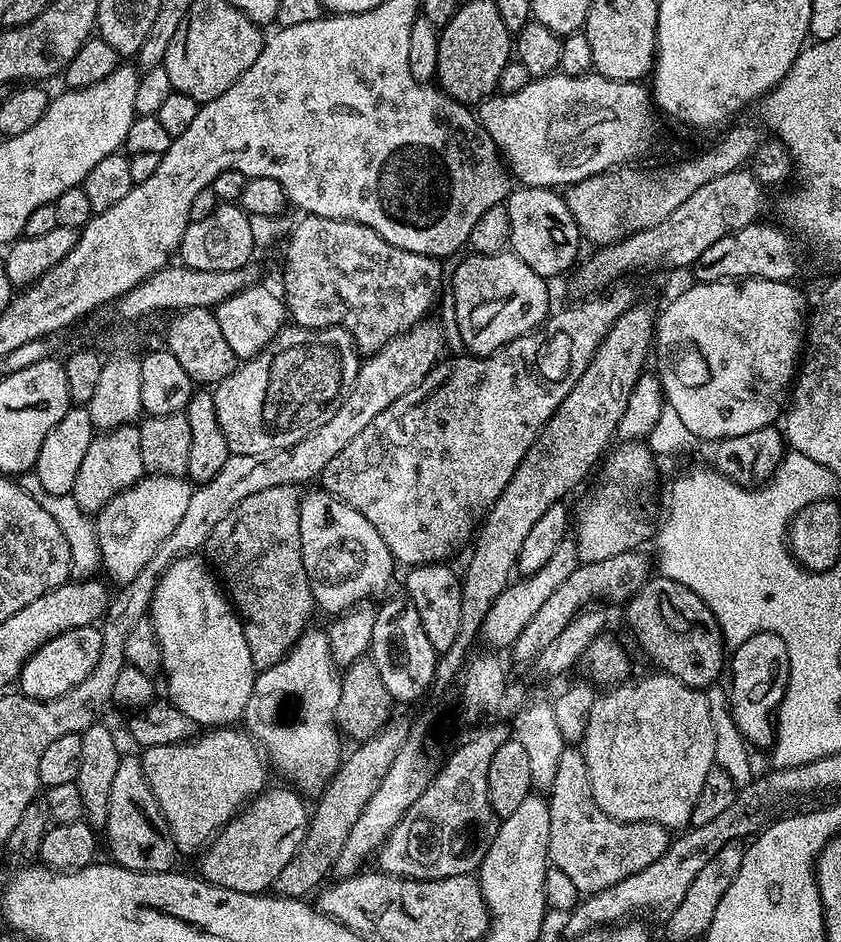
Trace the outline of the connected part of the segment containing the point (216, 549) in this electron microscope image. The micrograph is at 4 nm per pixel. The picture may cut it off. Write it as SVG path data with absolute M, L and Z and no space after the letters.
M294 484L270 486L270 490L258 490L258 494L250 494L250 498L242 498L242 502L238 502L238 506L234 506L234 510L230 510L230 514L226 514L226 518L222 518L222 522L218 522L218 526L214 526L214 530L208 536L206 545L206 553L208 552L208 556L206 555L207 563L211 565L215 575L222 581L223 587L230 597L230 603L239 615L240 624L246 634L246 646L250 646L250 658L258 670L274 666L295 646L304 629L309 627L311 620L308 619L311 618L312 612L314 613L310 582L306 578L306 566L302 562L302 542L300 541L300 527L298 526L301 495L301 489Z

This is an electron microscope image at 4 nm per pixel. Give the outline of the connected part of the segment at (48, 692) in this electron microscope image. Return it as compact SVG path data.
M99 627L71 628L58 638L46 642L28 659L18 677L19 691L35 700L50 702L66 694L66 690L74 690L74 686L78 686L78 682L82 682L82 678L86 678L86 674L94 670L101 650L102 638Z

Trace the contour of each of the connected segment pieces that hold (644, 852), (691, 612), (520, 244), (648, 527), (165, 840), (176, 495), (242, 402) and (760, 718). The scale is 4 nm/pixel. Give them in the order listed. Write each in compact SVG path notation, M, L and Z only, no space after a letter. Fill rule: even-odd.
M565 746L562 750L547 802L550 814L548 859L551 867L562 870L562 874L574 881L581 894L606 890L630 878L630 874L646 870L650 862L658 862L658 858L666 854L670 843L669 829L645 820L615 820L594 802L586 758L579 747Z
M656 574L647 580L631 600L627 601L624 616L636 644L657 664L657 669L678 678L686 686L708 690L726 668L726 638L720 632L712 611L678 582Z
M516 186L509 192L506 203L510 214L510 251L539 276L553 278L563 272L571 273L577 263L582 237L567 199L551 188Z
M624 442L619 445L621 448L613 447L611 449L610 455L612 457L605 459L603 461L602 467L604 466L604 481L600 484L600 493L597 494L593 500L588 500L584 504L584 509L580 513L575 513L574 516L574 532L576 528L576 536L574 535L574 547L576 549L576 556L581 560L581 562L586 564L593 564L594 562L602 562L606 558L614 558L618 554L623 552L631 552L633 550L639 549L641 546L639 544L644 544L653 539L654 529L658 524L658 516L656 520L656 464L657 461L654 459L652 451L648 449L647 443L644 442Z
M121 755L118 762L118 770L114 773L114 782L110 789L110 810L108 811L108 848L112 851L111 859L135 872L171 872L178 859L176 843L172 841L172 835L168 829L166 818L154 798L154 790L150 790L150 782L146 782L146 774L142 770L142 762L139 755Z
M148 474L125 492L116 495L102 511L95 513L100 562L103 571L108 571L109 581L117 580L117 585L123 586L142 574L150 558L158 554L162 542L166 542L174 526L178 526L192 497L192 489L193 485L187 479Z
M281 328L257 356L243 361L222 383L215 385L212 392L214 414L218 416L222 434L226 434L229 453L259 458L275 452L277 448L294 446L302 442L302 438L314 434L318 426L330 422L330 418L338 414L338 406L342 406L344 397L350 394L358 378L361 363L361 353L357 352L356 343L345 328Z
M759 632L753 636L743 637L743 639L741 639L737 644L740 645L737 646L736 653L734 653L733 656L731 653L730 656L730 672L732 668L732 704L730 700L730 711L732 713L732 722L736 731L740 733L741 741L748 743L749 740L754 747L765 748L765 750L768 750L771 749L774 744L774 717L777 715L780 703L784 697L784 691L788 685L788 651L786 650L786 642L782 642L782 638L773 632Z

